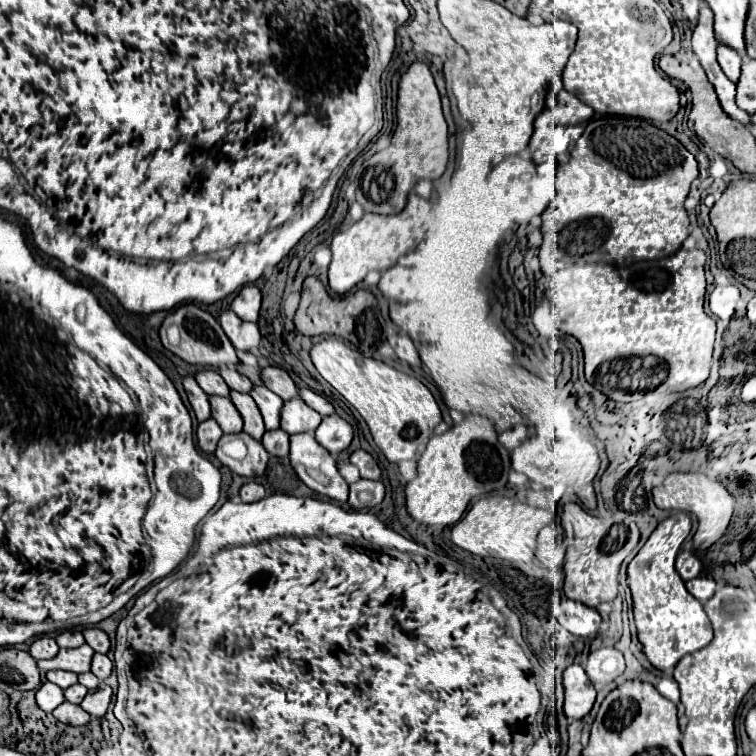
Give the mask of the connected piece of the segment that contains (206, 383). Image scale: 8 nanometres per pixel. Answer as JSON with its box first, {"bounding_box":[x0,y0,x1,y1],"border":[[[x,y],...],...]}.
{"bounding_box":[196,370,230,396],"border":[[[200,370],[196,374],[196,382],[208,396],[212,396],[212,394],[228,396],[230,394],[230,388],[226,386],[226,382],[222,380],[222,376],[216,370]]]}

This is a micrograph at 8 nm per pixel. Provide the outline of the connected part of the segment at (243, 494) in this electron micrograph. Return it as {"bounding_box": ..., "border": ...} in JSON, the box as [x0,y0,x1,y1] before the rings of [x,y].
{"bounding_box":[240,482,266,502],"border":[[[250,482],[250,484],[244,484],[244,486],[240,488],[240,500],[242,500],[242,502],[258,502],[258,500],[262,500],[264,496],[266,496],[266,490],[264,490],[260,484]]]}

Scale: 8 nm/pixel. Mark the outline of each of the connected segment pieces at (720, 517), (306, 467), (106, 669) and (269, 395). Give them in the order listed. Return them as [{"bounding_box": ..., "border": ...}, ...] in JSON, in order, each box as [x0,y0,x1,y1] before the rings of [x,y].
[{"bounding_box":[652,474,734,550],"border":[[[668,474],[666,480],[652,490],[654,504],[662,510],[684,510],[690,514],[696,514],[698,518],[698,530],[694,534],[694,548],[696,550],[706,550],[710,548],[728,528],[728,522],[734,512],[734,498],[730,492],[720,484],[704,474]]]},{"bounding_box":[290,432,348,502],"border":[[[312,432],[290,436],[290,464],[296,476],[316,494],[338,502],[348,500],[348,484],[340,476],[336,460],[318,446]]]},{"bounding_box":[92,654,112,680],"border":[[[94,654],[94,658],[92,658],[92,672],[94,672],[100,680],[106,680],[106,678],[110,676],[110,672],[112,672],[112,662],[110,662],[110,658],[104,656],[104,654]]]},{"bounding_box":[250,386,284,430],"border":[[[254,386],[250,396],[254,396],[254,402],[256,402],[256,406],[262,412],[266,428],[268,430],[280,428],[280,408],[284,404],[282,398],[278,398],[274,392],[266,390],[266,386]]]}]

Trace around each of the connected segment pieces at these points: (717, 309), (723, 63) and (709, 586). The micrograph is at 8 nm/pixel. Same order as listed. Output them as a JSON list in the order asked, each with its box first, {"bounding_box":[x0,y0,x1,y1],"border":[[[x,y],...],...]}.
[{"bounding_box":[708,284,740,322],"border":[[[726,284],[726,286],[716,286],[710,292],[708,306],[710,306],[710,312],[714,316],[728,322],[732,318],[732,314],[736,312],[738,300],[740,300],[740,290],[736,286],[732,286],[732,284]]]},{"bounding_box":[718,44,742,82],"border":[[[718,44],[718,64],[732,82],[738,82],[740,66],[742,66],[742,56],[738,52],[734,52],[724,44]]]},{"bounding_box":[686,576,716,604],"border":[[[698,576],[698,578],[688,580],[688,582],[686,582],[686,588],[688,588],[688,592],[690,592],[694,598],[698,598],[698,600],[704,604],[704,602],[714,594],[716,582],[714,582],[712,578]]]}]

